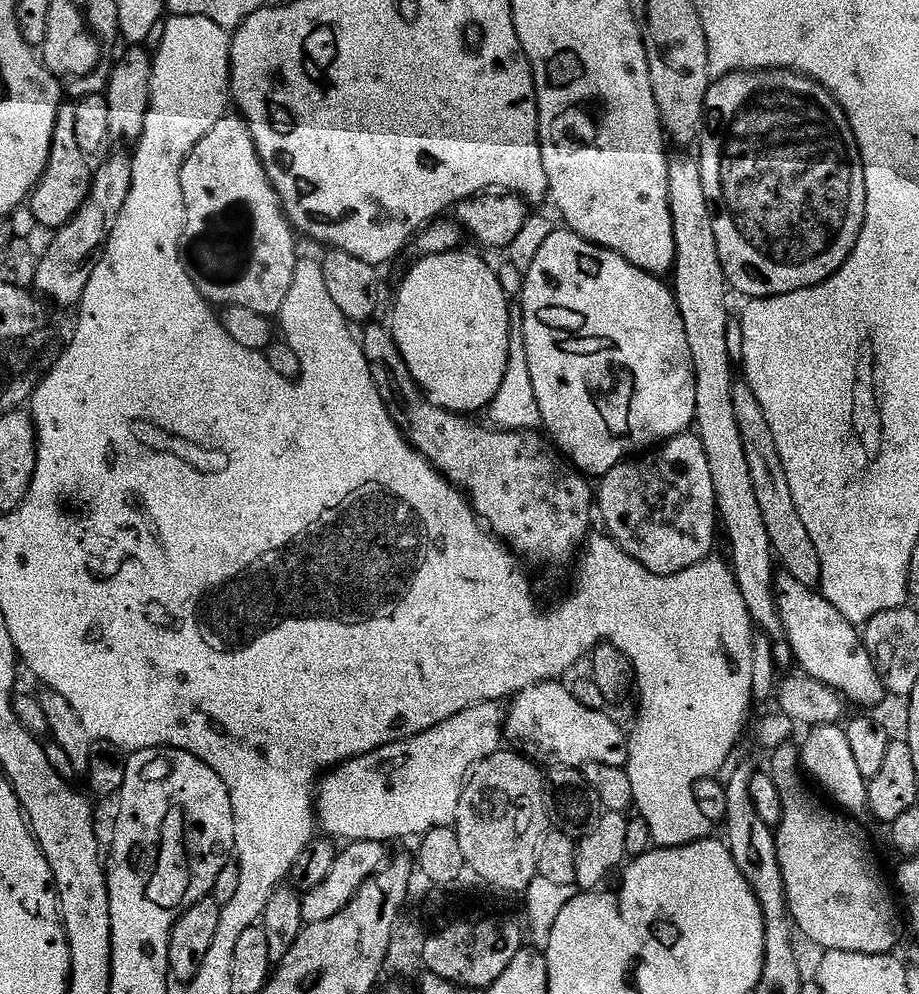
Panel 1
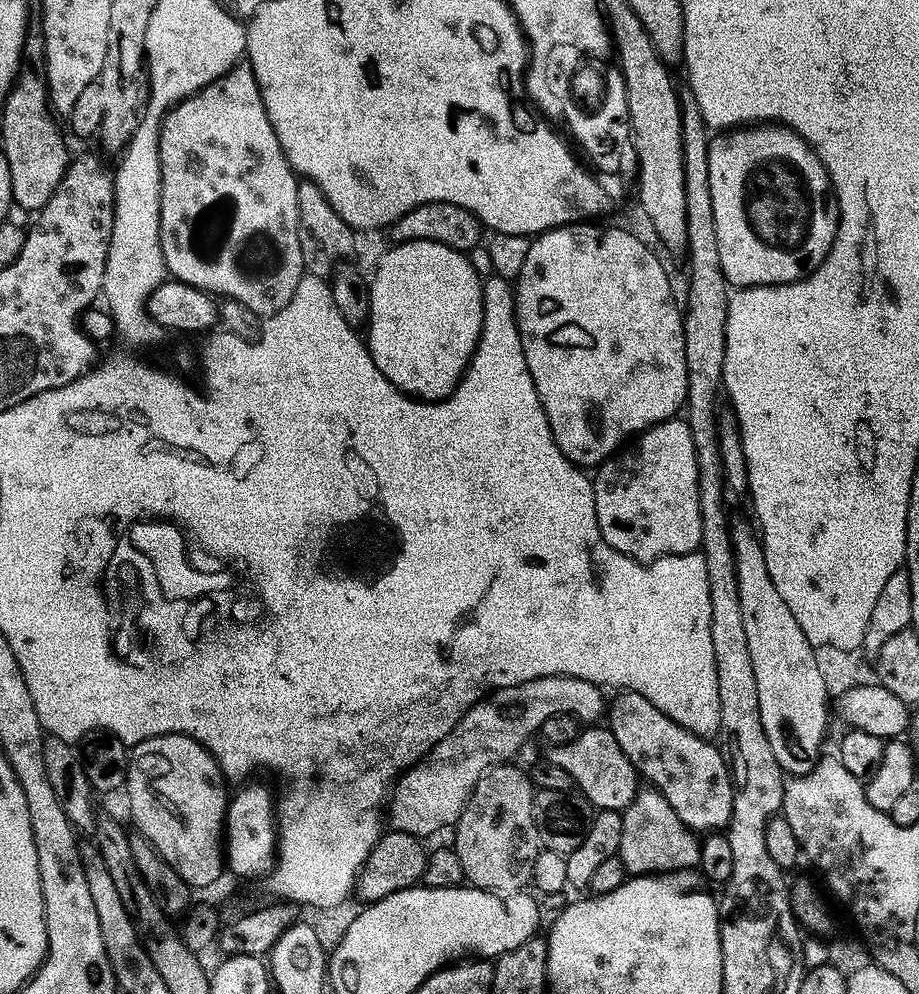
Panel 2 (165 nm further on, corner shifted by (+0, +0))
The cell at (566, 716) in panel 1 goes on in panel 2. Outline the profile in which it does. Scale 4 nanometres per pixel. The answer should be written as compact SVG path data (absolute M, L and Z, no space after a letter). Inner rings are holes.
M600 726L585 727L570 743L555 745L551 749L550 763L566 770L580 795L592 803L593 809L623 813L638 791L638 773L630 758L618 746L614 734L607 727L596 727Z

